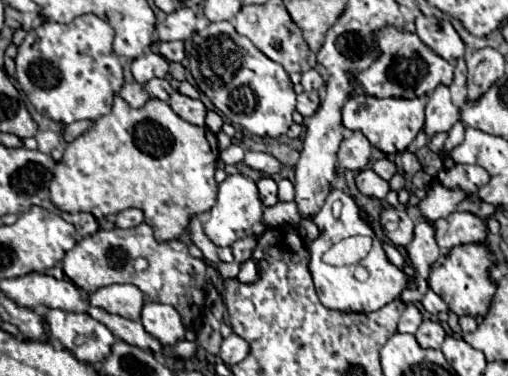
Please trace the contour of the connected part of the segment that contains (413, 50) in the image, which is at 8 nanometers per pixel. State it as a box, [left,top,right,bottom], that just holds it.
[355,31,453,99]

